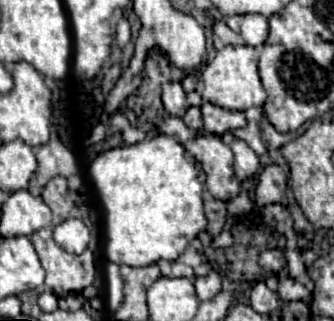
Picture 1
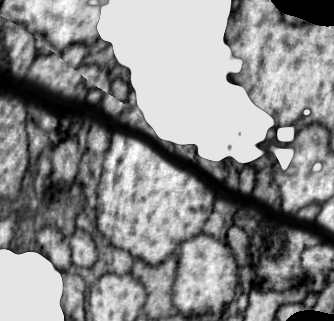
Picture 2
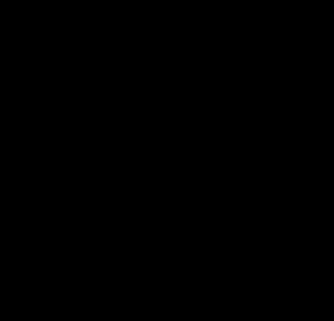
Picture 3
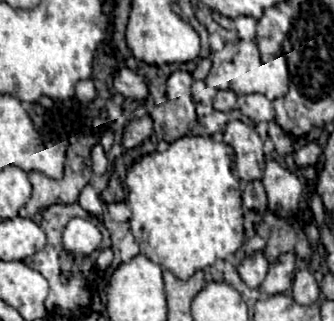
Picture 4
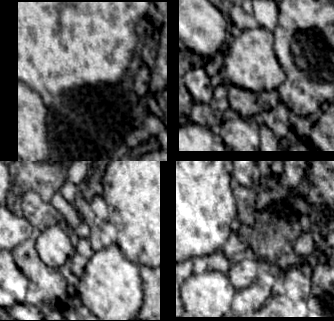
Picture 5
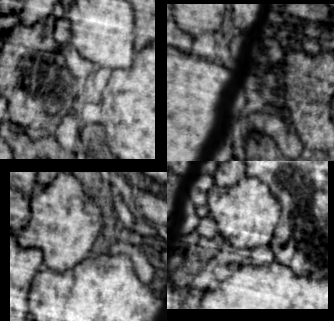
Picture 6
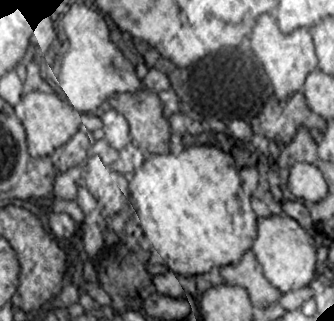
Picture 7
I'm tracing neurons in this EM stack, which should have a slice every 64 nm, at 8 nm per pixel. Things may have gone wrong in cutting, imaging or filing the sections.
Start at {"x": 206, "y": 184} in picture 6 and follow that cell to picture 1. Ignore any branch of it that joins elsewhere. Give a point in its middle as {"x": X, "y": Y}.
{"x": 193, "y": 118}

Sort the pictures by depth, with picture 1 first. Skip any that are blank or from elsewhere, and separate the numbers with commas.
1, 5, 7, 4, 2, 6

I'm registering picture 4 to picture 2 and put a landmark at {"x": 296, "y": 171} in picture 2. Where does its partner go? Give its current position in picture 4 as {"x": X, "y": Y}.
{"x": 27, "y": 146}

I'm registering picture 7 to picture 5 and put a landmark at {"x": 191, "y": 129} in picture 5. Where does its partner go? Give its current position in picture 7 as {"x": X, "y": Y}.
{"x": 149, "y": 161}

